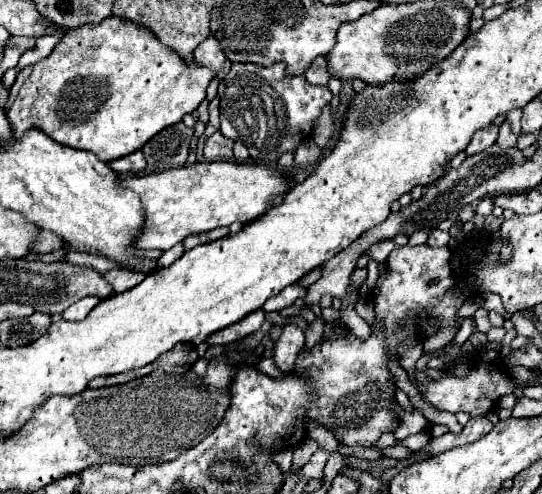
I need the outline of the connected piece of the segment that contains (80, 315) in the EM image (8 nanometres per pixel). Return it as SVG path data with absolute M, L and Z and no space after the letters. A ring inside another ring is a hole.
M98 296L82 298L82 300L78 300L76 304L72 304L62 316L64 316L64 320L84 320L84 318L90 314L90 310L92 310L98 302L100 302Z

